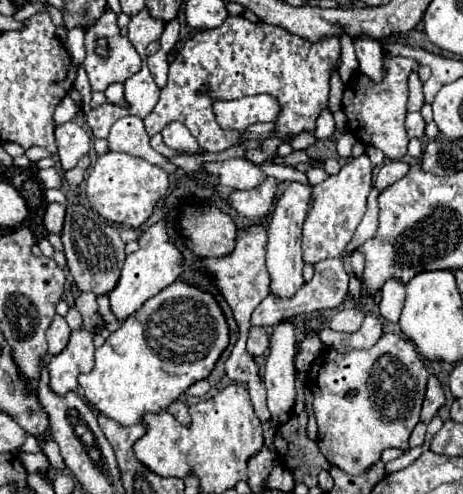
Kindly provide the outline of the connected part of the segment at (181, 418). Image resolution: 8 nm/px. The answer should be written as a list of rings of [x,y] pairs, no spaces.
[[[176,400],[176,402],[172,402],[170,406],[168,406],[168,412],[180,422],[180,424],[184,424],[184,426],[188,426],[190,424],[190,414],[188,414],[188,406],[182,402],[182,400]]]

